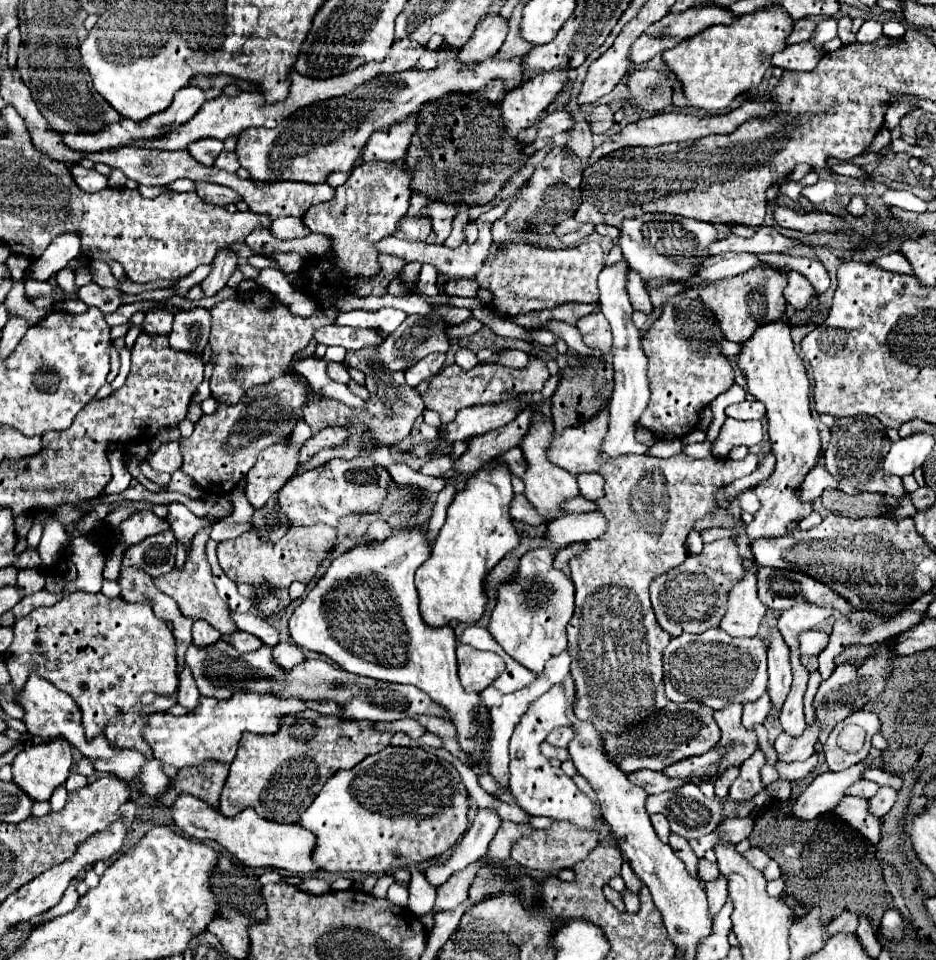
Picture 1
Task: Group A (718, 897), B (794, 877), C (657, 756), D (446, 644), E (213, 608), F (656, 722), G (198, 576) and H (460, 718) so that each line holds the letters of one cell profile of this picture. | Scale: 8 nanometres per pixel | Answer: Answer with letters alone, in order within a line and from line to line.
A
B
C F
D H
E G

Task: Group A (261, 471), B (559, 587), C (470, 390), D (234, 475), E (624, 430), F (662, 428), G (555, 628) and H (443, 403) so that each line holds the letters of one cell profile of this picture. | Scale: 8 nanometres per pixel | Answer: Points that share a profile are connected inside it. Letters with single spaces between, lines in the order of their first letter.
A
B G
C H
D
E
F

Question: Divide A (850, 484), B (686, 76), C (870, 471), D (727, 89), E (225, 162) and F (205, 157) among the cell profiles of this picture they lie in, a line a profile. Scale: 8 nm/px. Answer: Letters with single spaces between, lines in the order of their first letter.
A C
B D
E
F

